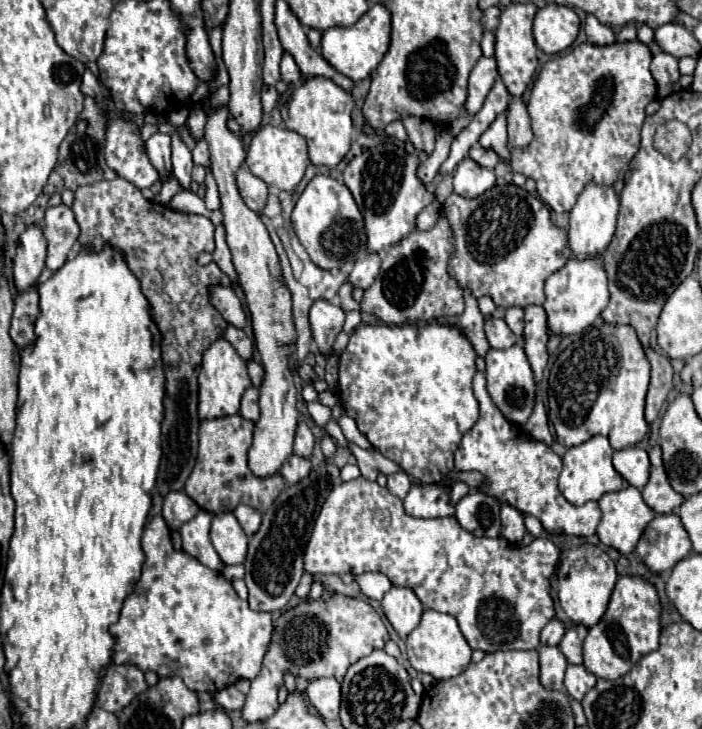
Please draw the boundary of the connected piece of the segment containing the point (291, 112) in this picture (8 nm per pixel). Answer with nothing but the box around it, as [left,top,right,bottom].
[281,77,353,167]

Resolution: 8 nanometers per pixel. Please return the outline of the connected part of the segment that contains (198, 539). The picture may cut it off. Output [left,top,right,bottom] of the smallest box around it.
[181,511,223,571]

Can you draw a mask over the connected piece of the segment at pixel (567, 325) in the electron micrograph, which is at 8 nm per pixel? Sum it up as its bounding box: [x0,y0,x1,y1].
[543,259,609,337]

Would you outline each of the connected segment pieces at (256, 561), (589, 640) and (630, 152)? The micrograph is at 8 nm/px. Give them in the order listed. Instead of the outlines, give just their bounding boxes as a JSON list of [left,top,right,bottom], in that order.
[[245,463,339,611],[583,577,659,679],[511,41,657,213]]

